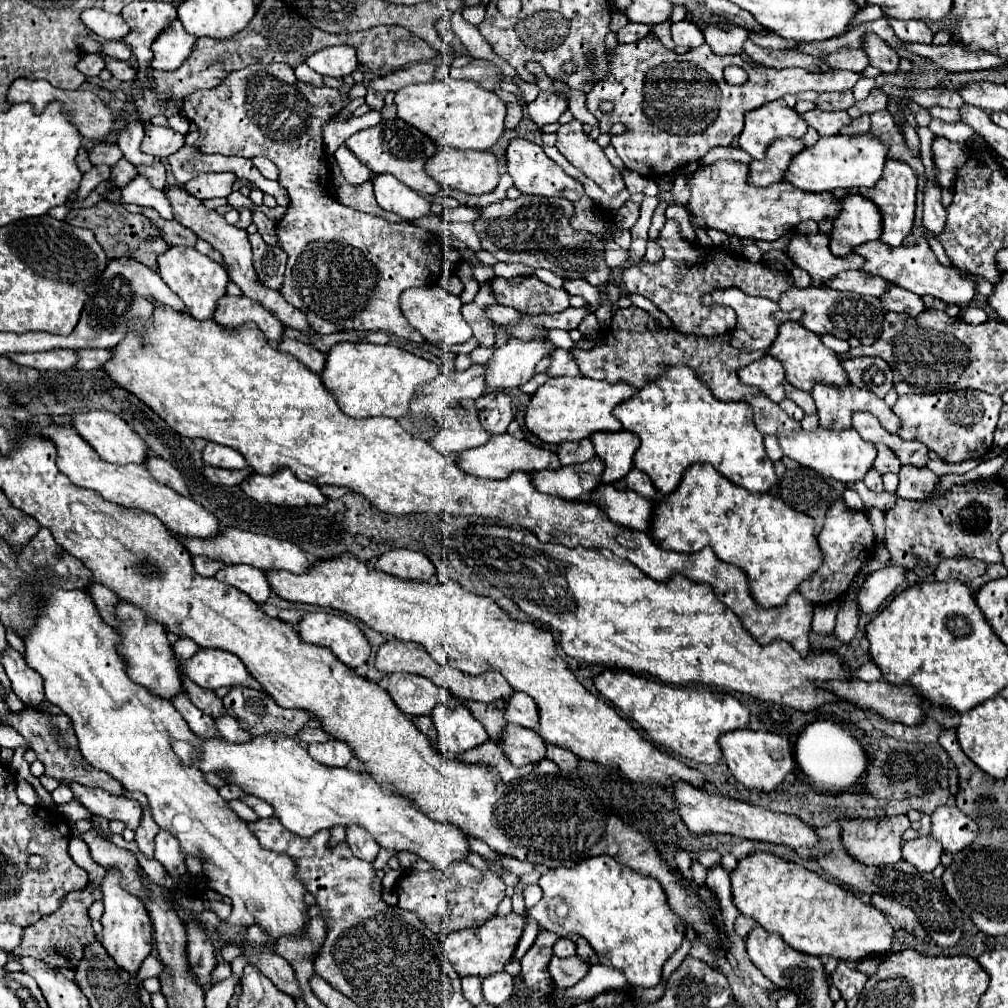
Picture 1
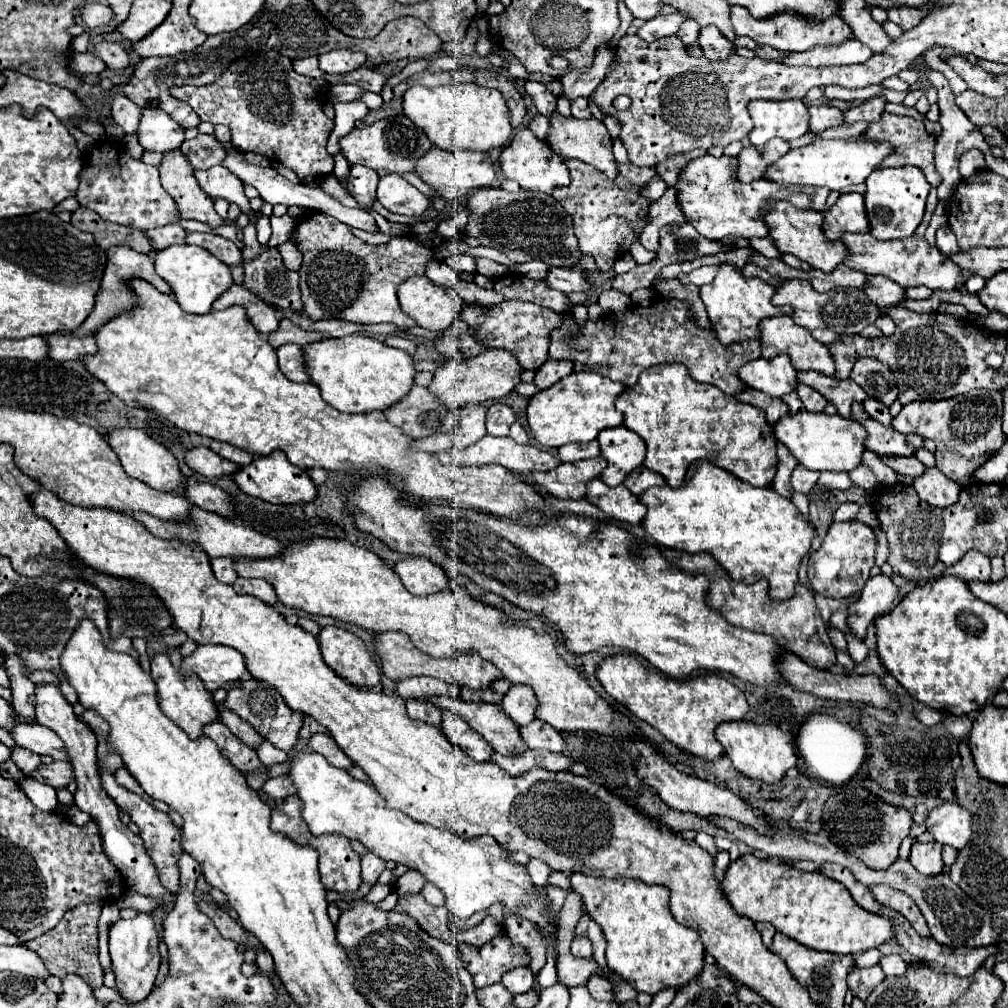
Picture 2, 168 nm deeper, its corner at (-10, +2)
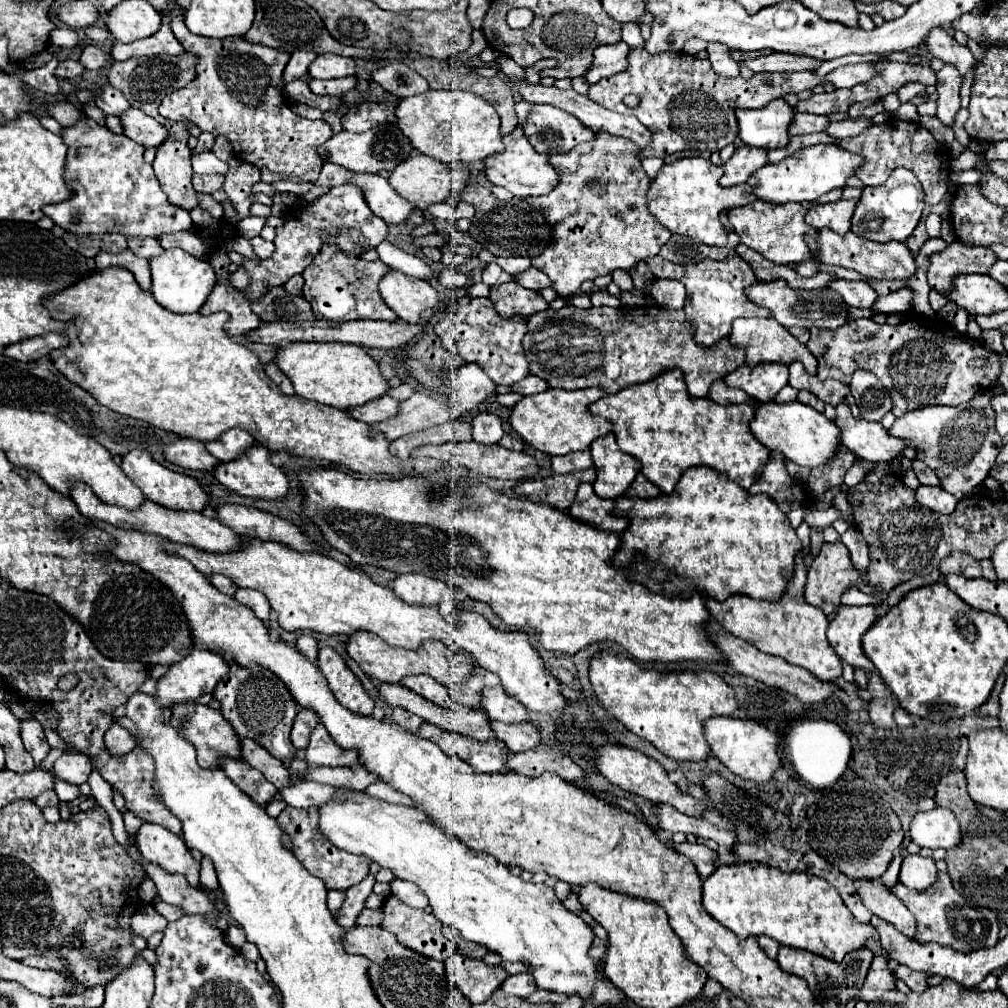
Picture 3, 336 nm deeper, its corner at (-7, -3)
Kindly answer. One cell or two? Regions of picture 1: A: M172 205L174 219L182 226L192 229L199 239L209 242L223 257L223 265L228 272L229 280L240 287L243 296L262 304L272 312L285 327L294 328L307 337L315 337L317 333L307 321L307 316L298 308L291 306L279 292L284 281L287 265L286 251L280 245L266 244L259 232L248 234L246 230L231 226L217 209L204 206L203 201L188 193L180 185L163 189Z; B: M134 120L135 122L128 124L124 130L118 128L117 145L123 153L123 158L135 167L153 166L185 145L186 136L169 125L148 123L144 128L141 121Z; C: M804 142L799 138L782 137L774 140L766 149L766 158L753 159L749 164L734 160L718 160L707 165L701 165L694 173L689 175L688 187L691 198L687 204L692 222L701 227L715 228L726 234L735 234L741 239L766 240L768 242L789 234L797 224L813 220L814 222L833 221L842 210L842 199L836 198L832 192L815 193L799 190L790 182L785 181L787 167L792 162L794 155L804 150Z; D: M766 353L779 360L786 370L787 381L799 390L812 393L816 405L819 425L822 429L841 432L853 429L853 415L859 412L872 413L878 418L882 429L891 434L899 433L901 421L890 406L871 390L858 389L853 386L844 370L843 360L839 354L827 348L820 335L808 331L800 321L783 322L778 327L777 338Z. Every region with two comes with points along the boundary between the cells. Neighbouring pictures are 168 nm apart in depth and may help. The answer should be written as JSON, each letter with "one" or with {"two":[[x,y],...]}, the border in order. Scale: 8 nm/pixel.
{"A":{"two":[[249,235],[248,240],[255,274],[265,285],[278,291]]},"B":{"two":[[145,128],[139,147],[159,160]]},"C":{"two":[[749,164],[747,181],[752,185],[764,186],[777,181],[784,181]]},"D":{"two":[[851,383],[844,386],[832,386],[819,382],[811,392]]}}

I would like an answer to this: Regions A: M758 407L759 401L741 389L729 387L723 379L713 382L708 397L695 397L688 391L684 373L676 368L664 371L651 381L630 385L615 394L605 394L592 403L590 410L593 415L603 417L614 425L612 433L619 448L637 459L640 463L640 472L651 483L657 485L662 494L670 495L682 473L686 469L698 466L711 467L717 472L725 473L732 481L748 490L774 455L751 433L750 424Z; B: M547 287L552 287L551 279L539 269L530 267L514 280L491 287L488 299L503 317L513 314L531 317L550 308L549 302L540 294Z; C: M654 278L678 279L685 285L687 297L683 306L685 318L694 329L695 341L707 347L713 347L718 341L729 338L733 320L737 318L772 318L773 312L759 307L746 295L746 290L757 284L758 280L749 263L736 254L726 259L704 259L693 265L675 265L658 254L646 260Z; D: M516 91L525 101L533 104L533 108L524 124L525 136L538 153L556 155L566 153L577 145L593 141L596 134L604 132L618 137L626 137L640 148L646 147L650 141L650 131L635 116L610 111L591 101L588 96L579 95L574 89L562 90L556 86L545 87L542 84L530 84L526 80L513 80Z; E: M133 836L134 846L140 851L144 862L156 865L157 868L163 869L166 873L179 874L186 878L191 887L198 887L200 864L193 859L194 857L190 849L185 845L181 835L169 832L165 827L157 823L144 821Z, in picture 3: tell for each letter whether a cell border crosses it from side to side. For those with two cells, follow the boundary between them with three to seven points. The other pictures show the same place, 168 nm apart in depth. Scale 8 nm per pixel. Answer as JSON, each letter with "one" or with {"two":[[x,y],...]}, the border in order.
{"A":{"two":[[707,398],[714,400],[718,404],[744,402],[755,410]]},"B":{"two":[[514,280],[529,289],[539,292]]},"C":"one","D":{"two":[[533,104],[547,103],[561,108],[576,116],[595,134]]},"E":"one"}

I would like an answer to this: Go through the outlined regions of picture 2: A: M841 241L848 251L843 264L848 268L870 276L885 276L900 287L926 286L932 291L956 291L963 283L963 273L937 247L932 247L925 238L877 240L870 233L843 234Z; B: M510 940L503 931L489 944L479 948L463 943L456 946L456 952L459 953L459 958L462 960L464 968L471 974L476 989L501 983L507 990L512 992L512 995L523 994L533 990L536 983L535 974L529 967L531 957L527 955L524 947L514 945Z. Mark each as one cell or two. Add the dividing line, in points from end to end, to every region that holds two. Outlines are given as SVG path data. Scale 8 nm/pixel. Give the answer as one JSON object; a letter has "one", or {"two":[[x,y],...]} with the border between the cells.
{"A":"one","B":{"two":[[528,967],[512,968],[500,978],[501,982]]}}

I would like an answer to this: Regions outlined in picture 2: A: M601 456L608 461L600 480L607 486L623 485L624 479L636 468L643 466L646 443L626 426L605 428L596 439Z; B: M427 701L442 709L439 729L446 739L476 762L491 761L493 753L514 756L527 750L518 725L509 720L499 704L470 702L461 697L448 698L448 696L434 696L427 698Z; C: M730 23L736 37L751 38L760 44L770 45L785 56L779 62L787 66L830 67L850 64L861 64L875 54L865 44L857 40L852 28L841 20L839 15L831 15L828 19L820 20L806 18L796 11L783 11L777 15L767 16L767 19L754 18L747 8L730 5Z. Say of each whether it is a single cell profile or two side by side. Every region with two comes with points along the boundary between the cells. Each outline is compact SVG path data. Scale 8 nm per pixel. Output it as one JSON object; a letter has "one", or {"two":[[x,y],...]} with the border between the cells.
{"A":"one","B":{"two":[[442,709],[456,713],[495,752]]},"C":{"two":[[856,39],[845,40],[833,46],[817,46],[806,51],[788,52],[786,54]]}}

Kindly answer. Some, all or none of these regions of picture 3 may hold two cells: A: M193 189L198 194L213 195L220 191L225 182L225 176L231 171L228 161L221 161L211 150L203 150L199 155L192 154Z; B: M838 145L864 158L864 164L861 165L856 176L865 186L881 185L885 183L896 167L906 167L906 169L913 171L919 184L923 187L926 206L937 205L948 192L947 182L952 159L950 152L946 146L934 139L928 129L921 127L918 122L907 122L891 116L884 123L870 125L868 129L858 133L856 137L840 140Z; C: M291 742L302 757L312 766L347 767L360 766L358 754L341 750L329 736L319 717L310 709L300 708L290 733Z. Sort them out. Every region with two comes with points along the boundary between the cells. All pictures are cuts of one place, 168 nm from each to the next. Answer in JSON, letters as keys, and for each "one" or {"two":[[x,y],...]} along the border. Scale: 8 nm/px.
{"A":{"two":[[194,174],[216,173],[224,176]]},"B":"one","C":{"two":[[320,724],[310,733],[308,743],[302,752]]}}

